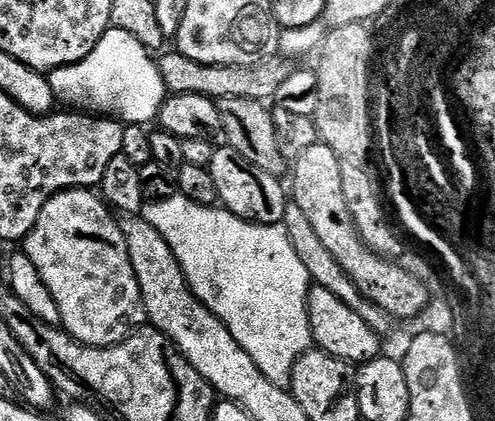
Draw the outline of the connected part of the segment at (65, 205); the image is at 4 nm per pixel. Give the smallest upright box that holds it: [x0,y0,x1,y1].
[22,188,146,348]

